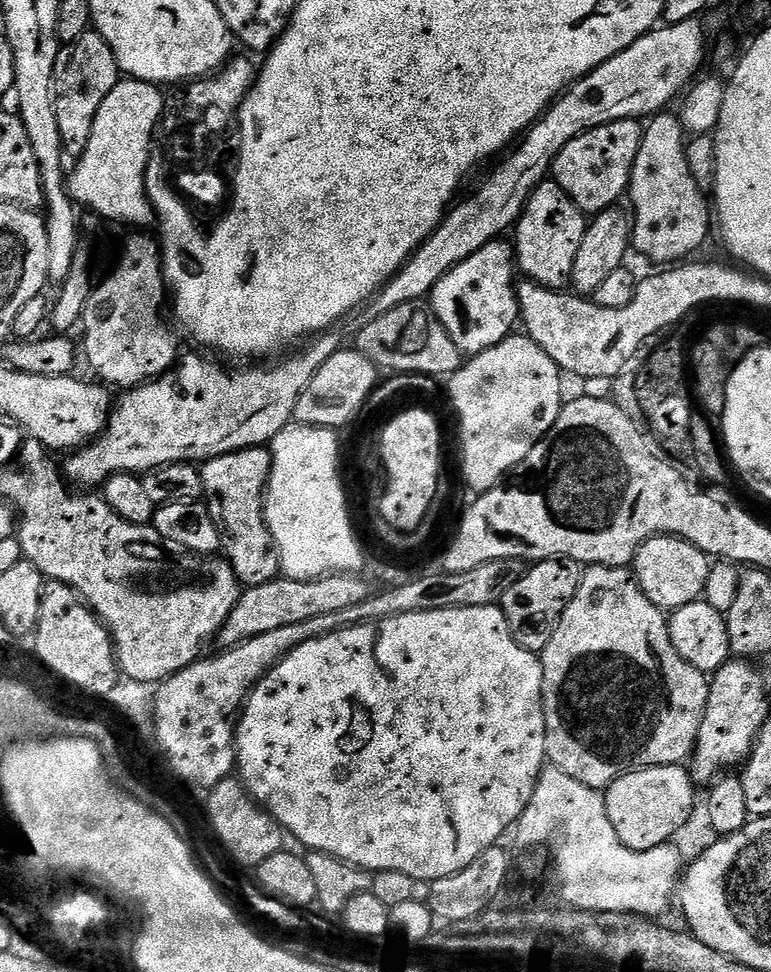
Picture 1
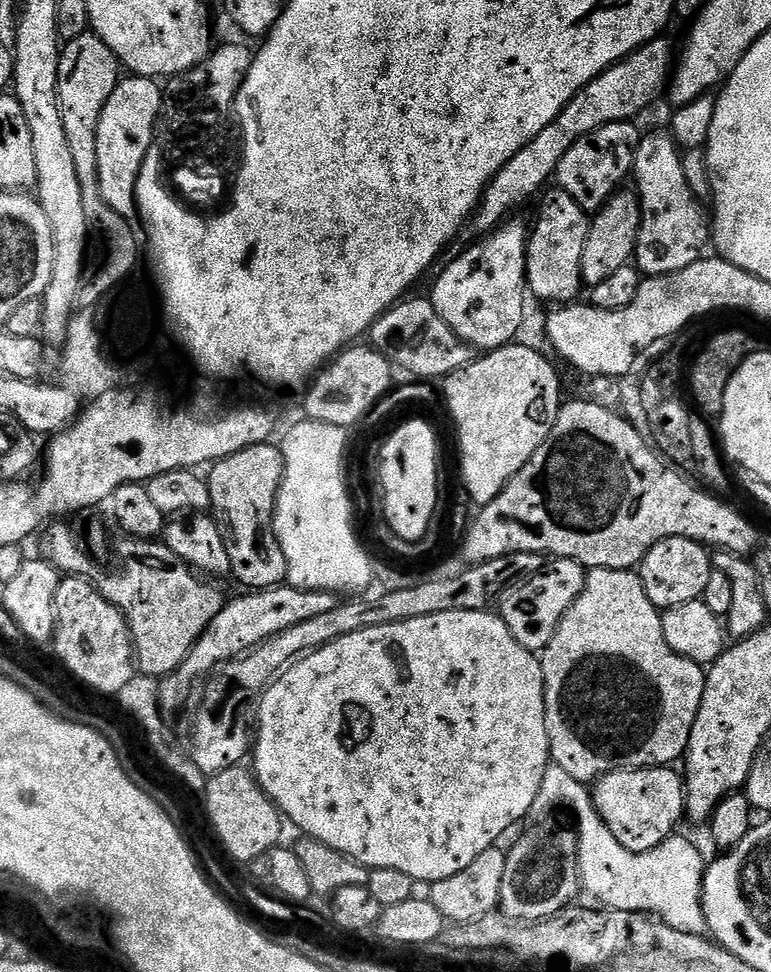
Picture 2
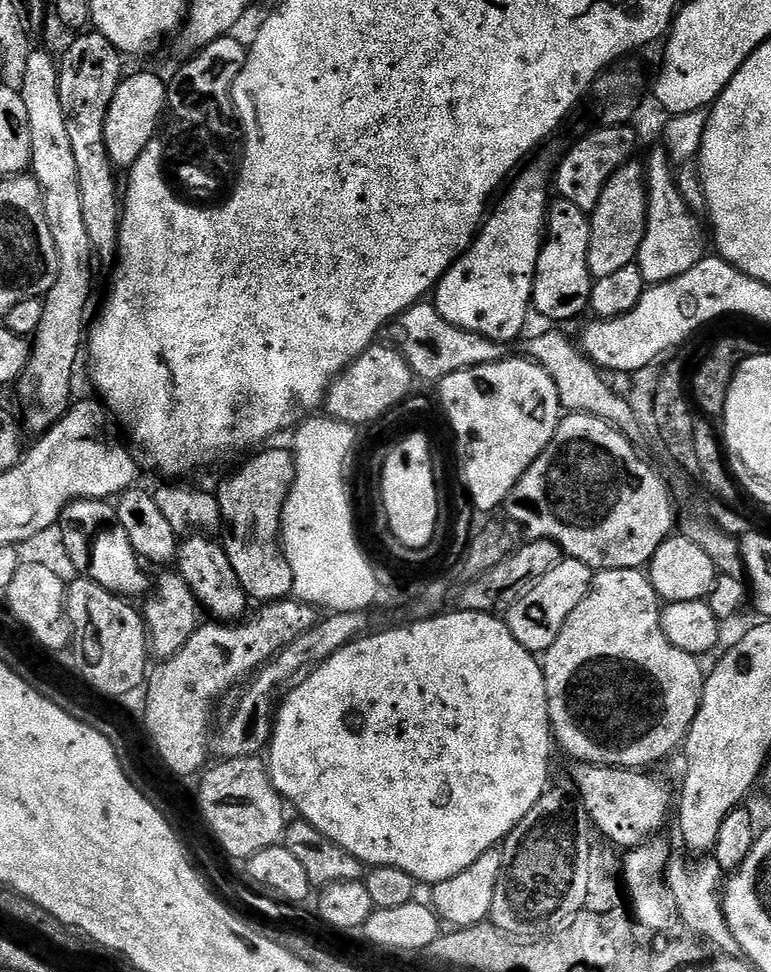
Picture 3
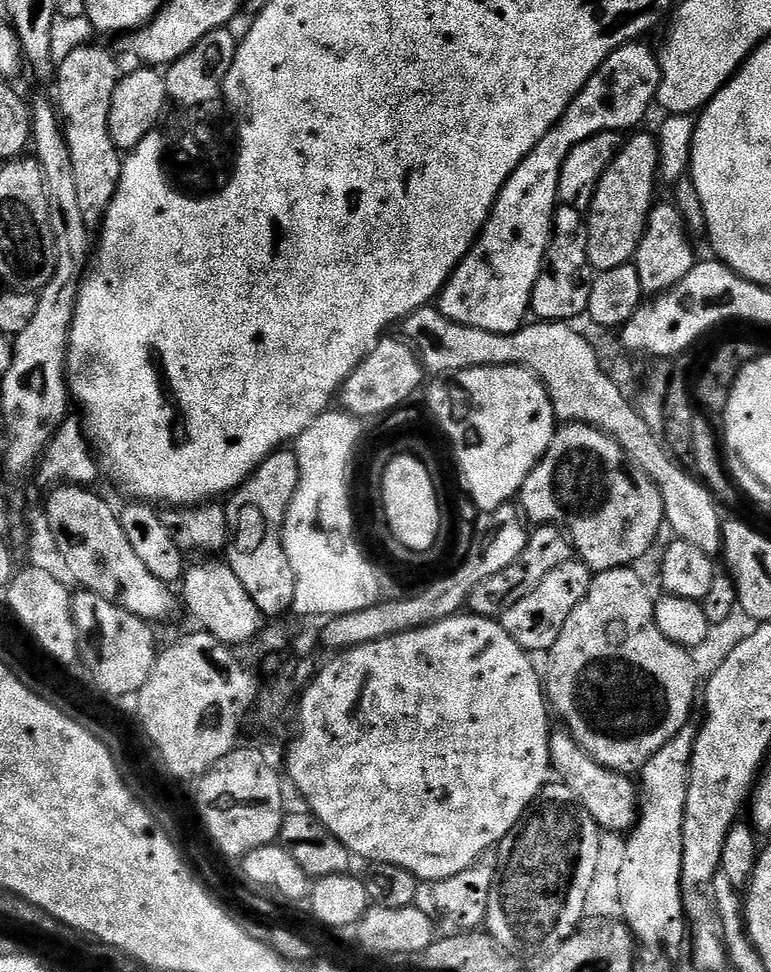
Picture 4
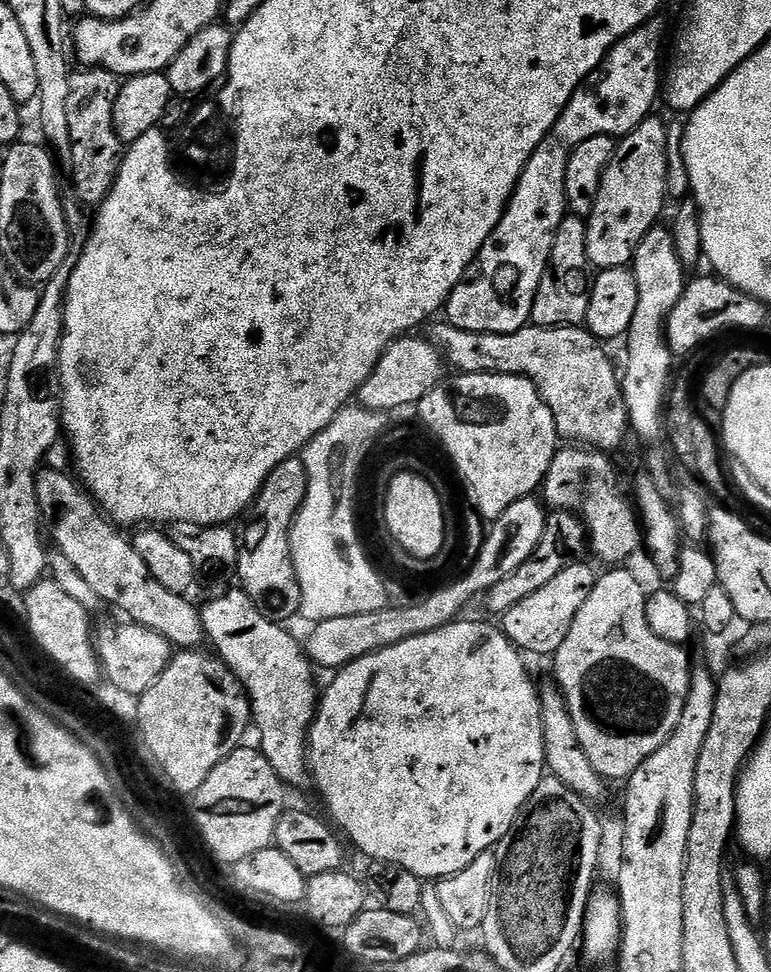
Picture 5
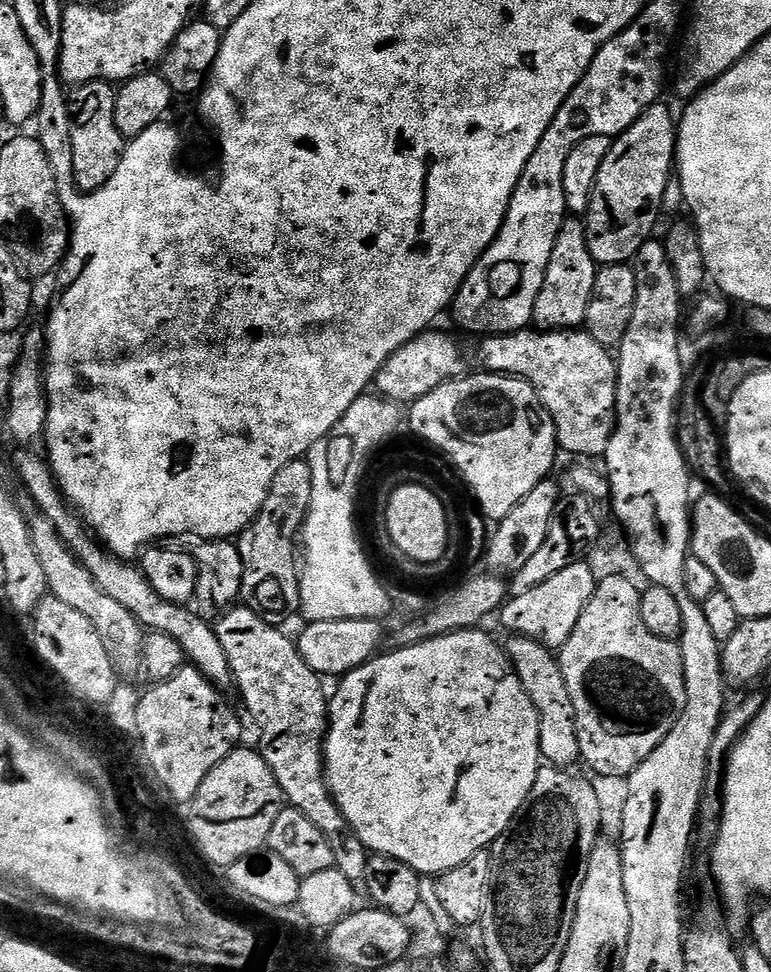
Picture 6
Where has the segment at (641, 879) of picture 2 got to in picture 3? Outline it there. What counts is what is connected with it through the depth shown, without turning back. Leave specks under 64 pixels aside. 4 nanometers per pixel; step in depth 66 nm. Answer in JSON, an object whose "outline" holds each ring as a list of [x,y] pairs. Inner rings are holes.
{"outline":[[[704,858],[697,868],[688,864],[673,863],[666,873],[668,888],[676,900],[679,919],[689,928],[689,933],[703,938],[711,947],[725,956],[740,956],[741,951],[730,926],[724,917],[722,907],[722,873],[714,858]]]}

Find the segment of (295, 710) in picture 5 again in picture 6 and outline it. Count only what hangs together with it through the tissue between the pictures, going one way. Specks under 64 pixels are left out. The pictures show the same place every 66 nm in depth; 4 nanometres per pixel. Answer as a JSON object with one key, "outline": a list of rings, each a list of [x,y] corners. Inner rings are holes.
{"outline":[[[233,606],[215,621],[214,627],[218,634],[218,642],[222,642],[222,650],[226,650],[226,658],[230,658],[230,670],[235,691],[240,691],[248,712],[254,723],[260,727],[260,745],[258,751],[263,756],[266,766],[274,770],[274,778],[278,778],[278,786],[282,786],[287,803],[297,808],[322,834],[334,850],[334,858],[338,870],[350,878],[357,886],[364,884],[368,869],[369,850],[360,841],[358,834],[346,822],[342,810],[336,805],[332,791],[328,789],[328,779],[324,777],[324,735],[328,732],[329,693],[324,693],[325,681],[302,658],[297,641],[292,640],[275,624],[267,624],[258,614],[243,606]]]}

